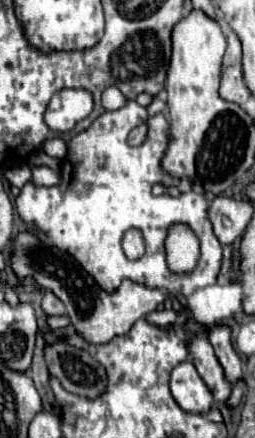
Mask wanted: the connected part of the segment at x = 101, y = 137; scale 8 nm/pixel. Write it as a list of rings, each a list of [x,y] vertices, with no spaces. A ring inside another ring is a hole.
[[[119,108],[115,112],[105,112],[103,116],[99,116],[99,120],[95,120],[91,124],[89,130],[77,134],[71,142],[67,142],[69,154],[61,162],[61,184],[45,188],[45,186],[35,186],[33,182],[27,182],[21,188],[21,194],[17,196],[17,212],[29,228],[37,228],[37,230],[45,232],[59,250],[71,254],[95,278],[95,282],[105,292],[115,292],[115,288],[119,288],[121,280],[129,278],[147,288],[159,288],[173,296],[189,298],[195,290],[217,284],[217,274],[221,268],[221,244],[219,244],[217,236],[213,234],[211,222],[207,220],[207,200],[195,202],[195,198],[171,198],[171,196],[153,196],[151,194],[151,186],[155,182],[163,182],[169,186],[169,184],[175,184],[173,182],[175,176],[167,174],[161,166],[167,146],[171,142],[169,122],[165,120],[163,114],[155,114],[155,116],[147,118],[147,126],[149,126],[149,130],[147,130],[145,142],[141,146],[133,148],[127,144],[129,130],[125,130],[125,126],[123,126],[123,108]],[[175,222],[185,222],[191,226],[191,230],[197,236],[205,236],[205,246],[201,246],[201,258],[199,258],[197,268],[191,274],[183,274],[183,276],[169,272],[167,262],[165,262],[163,238],[165,238],[167,226],[175,224]],[[129,228],[139,228],[143,232],[143,238],[147,244],[145,254],[139,260],[129,260],[121,250],[123,232]]]

